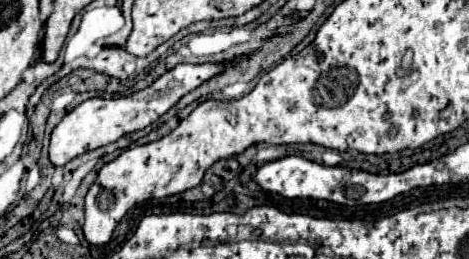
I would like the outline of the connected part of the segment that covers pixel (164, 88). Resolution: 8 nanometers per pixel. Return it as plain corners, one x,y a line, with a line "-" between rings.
183,63
183,65
173,67
165,75
161,75
151,87
147,87
139,93
133,93
131,97
119,97
119,99
93,97
93,99
83,101
71,113
67,113
59,121
59,125
53,129
51,143
49,143
49,161
55,167
63,167
65,163
83,155
85,151
113,143
127,133
147,127
159,115
163,115
167,109
171,109
185,93
193,91
203,81
215,77
217,73
221,73
221,69
223,69
221,65
211,65
211,63
205,63
205,65
185,65

